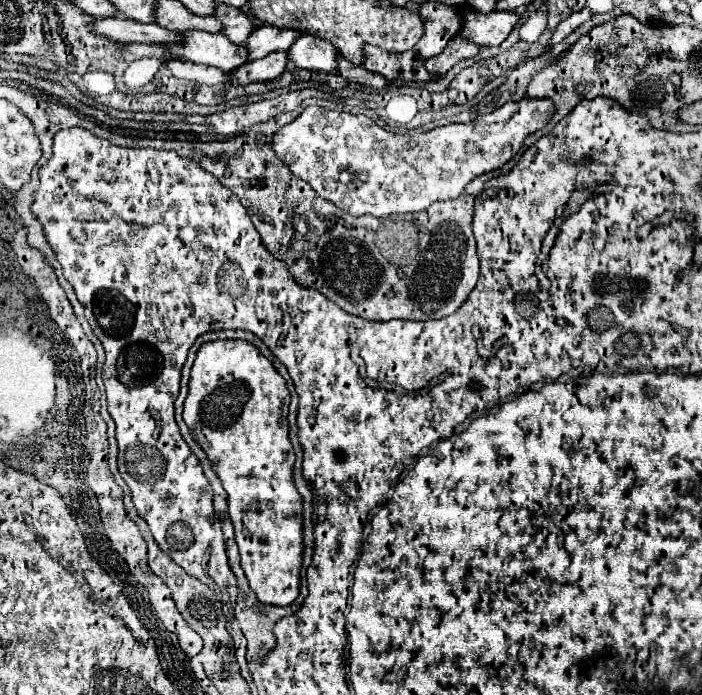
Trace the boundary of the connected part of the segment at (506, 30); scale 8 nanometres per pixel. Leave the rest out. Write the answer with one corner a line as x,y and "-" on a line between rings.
470,11
464,15
460,35
480,47
500,45
510,35
518,19
520,15
512,11
492,11
486,15

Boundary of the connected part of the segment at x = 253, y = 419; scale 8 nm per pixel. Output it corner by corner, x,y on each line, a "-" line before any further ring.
242,339
212,341
198,349
182,417
194,435
202,435
202,441
198,443
206,451
228,493
228,515
236,529
242,569
252,591
262,603
280,607
290,605
300,593
300,567
304,553
302,497
296,491
292,477
296,455
288,439
288,405
290,393
284,377
252,343

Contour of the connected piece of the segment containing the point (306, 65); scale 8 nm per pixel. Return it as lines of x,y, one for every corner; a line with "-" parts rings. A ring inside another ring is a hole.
302,35
290,49
288,57
296,67
302,69
316,69
324,73
336,73
336,47
332,43
316,37
316,35

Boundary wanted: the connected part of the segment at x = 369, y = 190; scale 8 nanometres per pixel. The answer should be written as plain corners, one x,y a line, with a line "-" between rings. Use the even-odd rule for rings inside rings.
524,97
516,103
504,103
500,109
480,115
470,123
452,123
420,135
398,135
384,131
366,115
328,111
312,105
306,107
292,123
284,125
274,135
272,145
276,145
278,157
290,167
290,171
306,183
312,183
312,189
320,197
352,215
386,217
390,213
416,213
436,201
456,199
476,175
500,169
506,161
510,161
520,151
528,135
550,123
554,111
556,109
550,99

